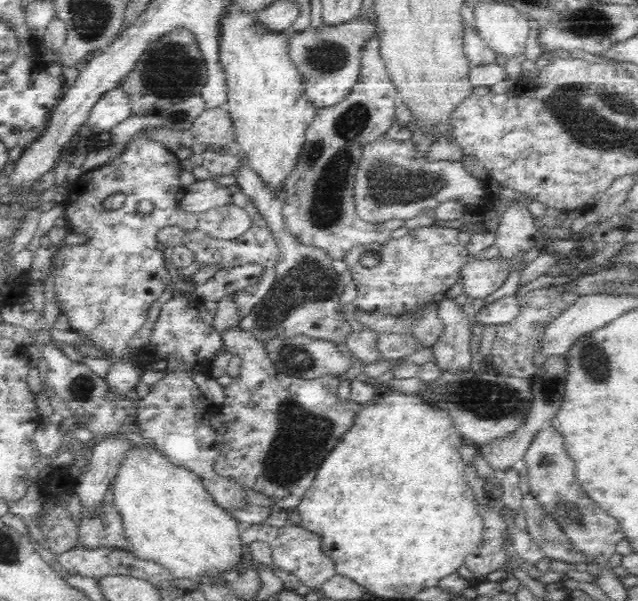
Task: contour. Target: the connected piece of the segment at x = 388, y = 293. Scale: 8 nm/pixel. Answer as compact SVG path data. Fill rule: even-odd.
M434 225L410 229L399 239L391 238L388 245L380 251L380 259L374 265L366 265L362 261L362 257L364 257L362 249L352 249L351 252L346 253L344 259L352 271L352 277L358 282L358 295L352 301L352 305L362 309L364 313L379 315L388 312L402 314L410 311L416 305L432 302L433 293L442 288L450 288L459 278L458 266L470 258L466 248L458 242L457 233L459 231L454 227Z

